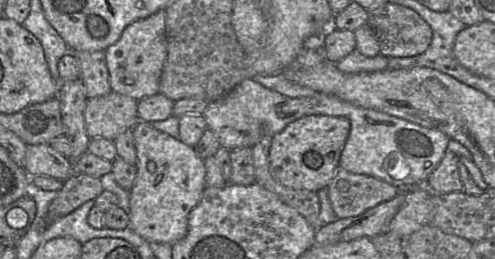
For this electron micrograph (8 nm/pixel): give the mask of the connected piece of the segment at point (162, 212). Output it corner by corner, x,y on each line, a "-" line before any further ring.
138,120
132,127
136,149
137,175
129,191
129,227
149,242
169,243
184,238
190,212
206,188
204,160
192,146

